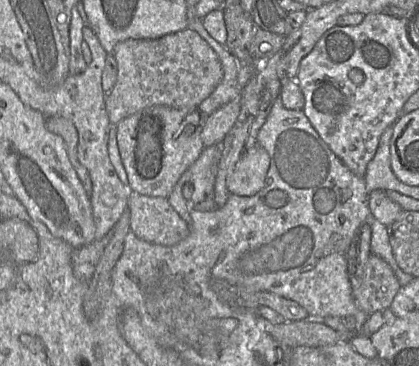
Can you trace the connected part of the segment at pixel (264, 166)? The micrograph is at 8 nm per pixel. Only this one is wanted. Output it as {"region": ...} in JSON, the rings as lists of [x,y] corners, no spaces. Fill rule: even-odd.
{"region":[[[260,146],[245,150],[228,177],[230,194],[255,195],[264,186],[269,165],[269,154]]]}

